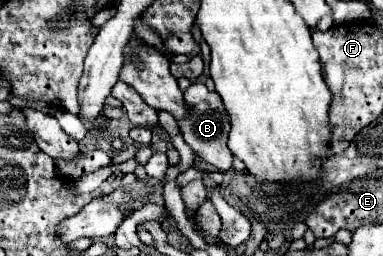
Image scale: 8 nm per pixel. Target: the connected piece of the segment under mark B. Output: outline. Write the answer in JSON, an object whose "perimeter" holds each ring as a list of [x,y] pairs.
{"perimeter":[[[192,83],[186,91],[184,91],[184,99],[186,103],[192,107],[192,111],[188,113],[186,119],[178,121],[178,127],[184,135],[184,141],[192,147],[192,151],[208,165],[212,165],[218,171],[228,171],[232,167],[232,153],[226,145],[228,141],[228,131],[230,131],[230,121],[228,121],[228,113],[224,109],[224,103],[220,99],[220,95],[214,91],[208,91],[204,83]]]}

